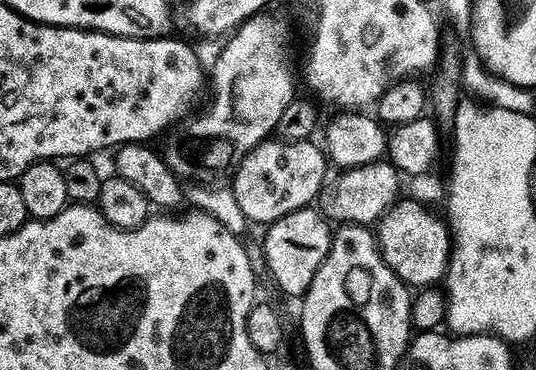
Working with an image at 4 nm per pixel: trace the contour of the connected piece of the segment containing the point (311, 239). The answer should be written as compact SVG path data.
M307 209L292 213L267 230L270 232L266 235L266 263L270 266L270 271L278 282L279 292L283 296L290 291L303 291L307 295L310 290L306 287L306 283L312 285L322 269L318 263L323 266L326 264L322 255L327 259L330 258L326 247L331 250L334 247L336 235L333 230L330 232L331 220L329 218L326 220L320 212L314 210Z

